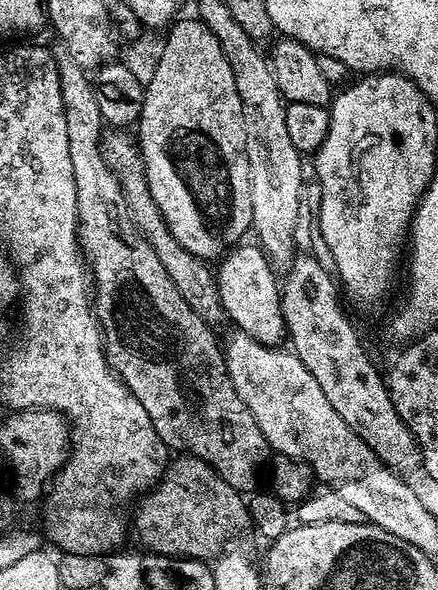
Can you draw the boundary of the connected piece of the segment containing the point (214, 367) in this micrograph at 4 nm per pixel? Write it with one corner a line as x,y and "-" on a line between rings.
64,51
58,53
57,63
65,122
69,130
69,159
73,161
73,182
77,194
75,218
79,248
93,273
93,307
99,319
99,329
103,331
103,349
107,360
133,398
145,406
145,414
149,414
153,430
157,430
168,449
201,458
213,471
223,476
225,482
235,484
238,481
242,491
250,494
256,491
259,471
262,468
264,471
269,460
265,434
261,434
257,418
249,414
249,406
241,402
233,386
220,341
215,341
211,333
214,332
212,325
206,324
189,306
189,302
181,298
181,290
173,286
173,278
169,278
165,266
161,266
161,258
157,258
153,246
149,246
129,214
125,194
103,157
101,141
105,125
88,69
77,66
77,62
73,62
70,54

